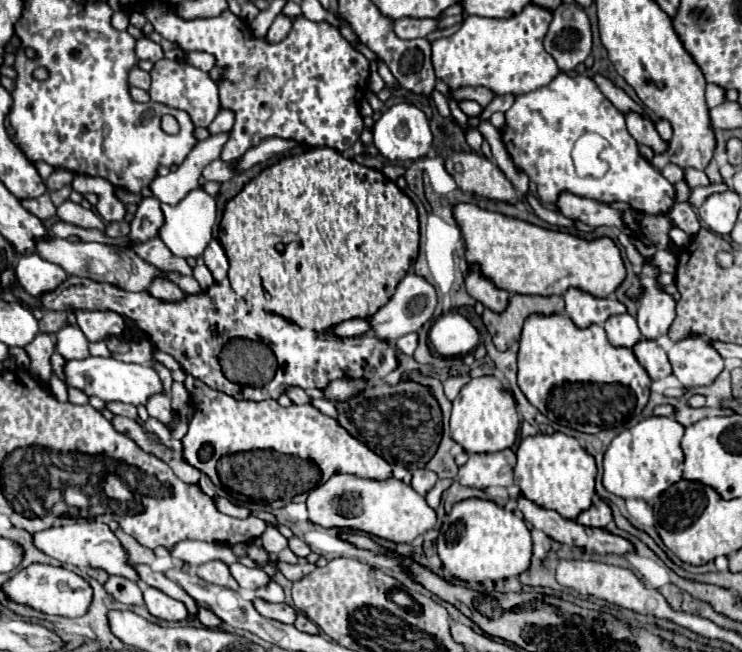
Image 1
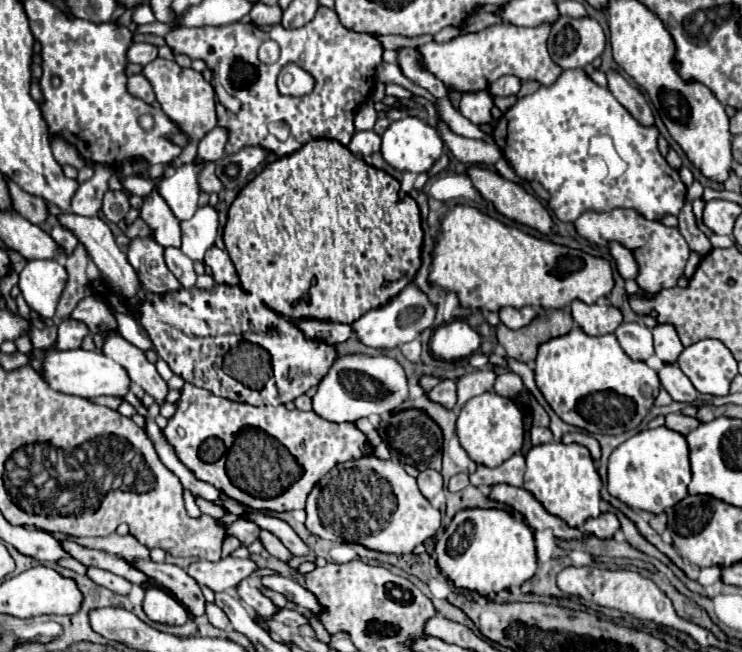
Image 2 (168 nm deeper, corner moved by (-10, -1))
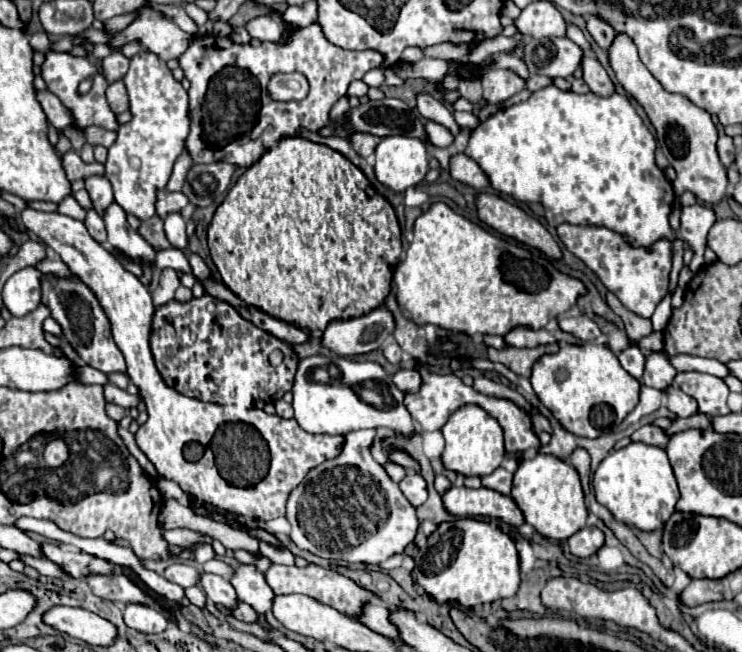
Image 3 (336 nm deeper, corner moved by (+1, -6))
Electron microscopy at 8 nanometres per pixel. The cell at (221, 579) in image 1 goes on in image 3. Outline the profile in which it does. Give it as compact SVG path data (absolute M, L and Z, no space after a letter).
M171 563L165 571L163 571L163 577L171 583L177 583L181 587L191 587L191 585L197 585L197 575L199 571L191 565L185 565L185 563Z

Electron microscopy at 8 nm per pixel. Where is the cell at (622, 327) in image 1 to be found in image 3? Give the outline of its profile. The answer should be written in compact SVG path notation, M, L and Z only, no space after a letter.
M629 347L619 353L619 363L627 373L631 373L635 379L641 381L643 369L645 369L645 355L639 351L639 347Z

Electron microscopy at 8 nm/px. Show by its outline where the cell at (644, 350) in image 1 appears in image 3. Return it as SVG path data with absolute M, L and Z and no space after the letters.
M677 385L669 387L669 391L667 391L667 409L671 413L675 413L677 417L691 417L699 411L697 401L693 397L685 395Z

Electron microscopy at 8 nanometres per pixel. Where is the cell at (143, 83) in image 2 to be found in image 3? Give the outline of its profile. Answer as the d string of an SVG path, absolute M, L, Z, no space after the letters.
M123 81L111 83L111 85L107 87L105 97L107 97L107 103L109 103L109 107L111 107L111 111L113 111L115 115L125 113L125 111L129 109L129 99L127 99L127 95L125 95L125 85L123 85Z

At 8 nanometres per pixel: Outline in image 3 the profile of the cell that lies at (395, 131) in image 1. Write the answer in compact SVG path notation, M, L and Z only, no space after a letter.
M403 135L383 139L375 149L375 159L377 181L395 193L419 185L429 171L425 145Z

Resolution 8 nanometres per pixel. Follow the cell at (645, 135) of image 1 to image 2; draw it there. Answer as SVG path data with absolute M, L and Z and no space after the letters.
M610 70L606 72L608 76L608 90L616 96L616 100L632 114L632 118L638 120L638 124L642 126L654 126L654 116L652 110L648 106L648 102L644 100L644 96L640 94L638 88L634 88L628 80L624 80L618 72Z

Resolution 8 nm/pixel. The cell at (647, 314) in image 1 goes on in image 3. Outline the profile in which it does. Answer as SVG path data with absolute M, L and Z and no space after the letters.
M655 351L647 355L647 363L645 363L645 373L643 373L643 383L649 387L655 387L659 391L667 391L673 385L677 371L675 367L669 363L665 351Z

